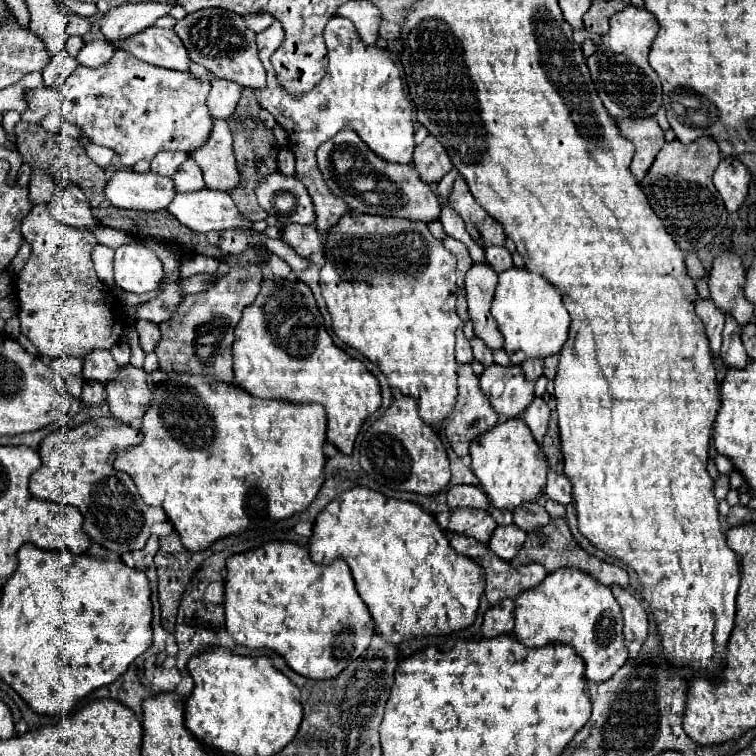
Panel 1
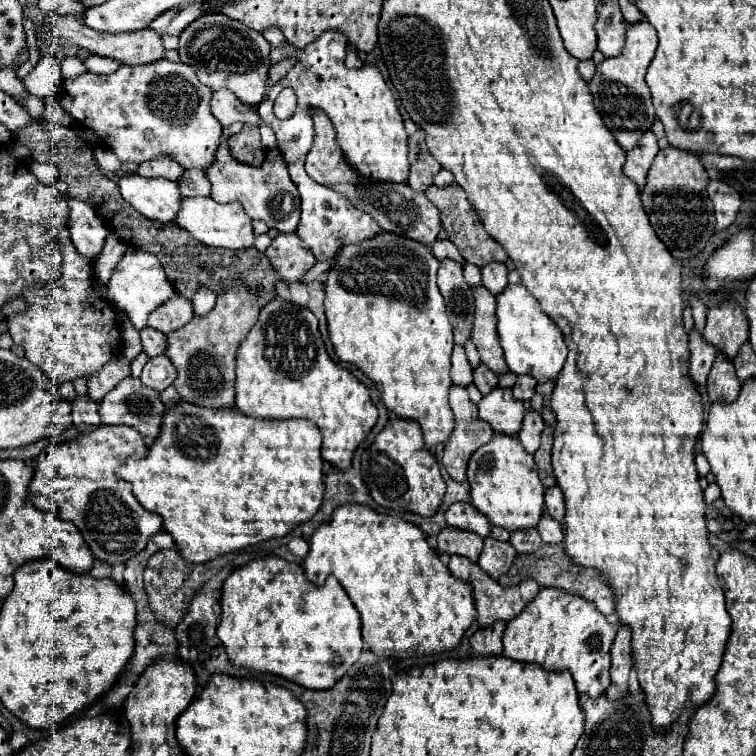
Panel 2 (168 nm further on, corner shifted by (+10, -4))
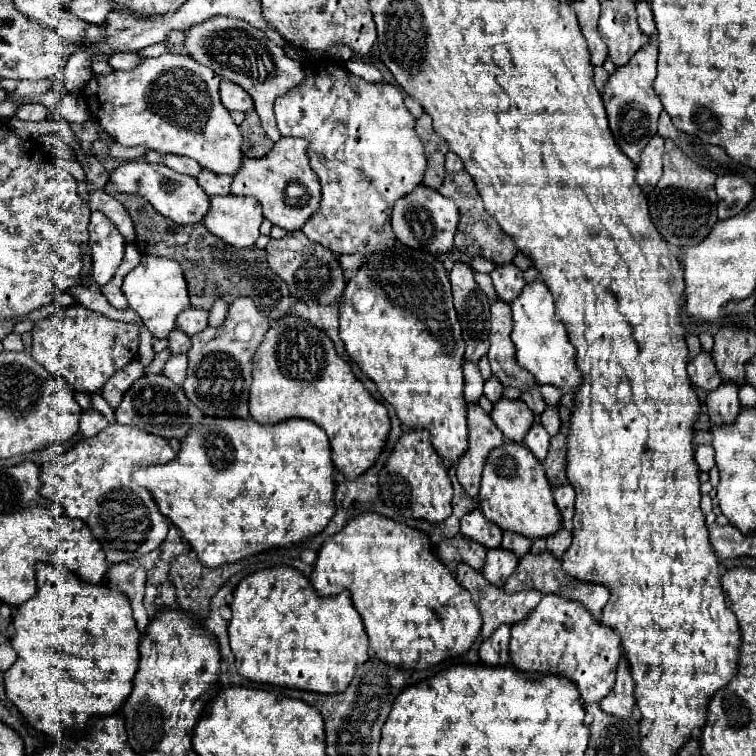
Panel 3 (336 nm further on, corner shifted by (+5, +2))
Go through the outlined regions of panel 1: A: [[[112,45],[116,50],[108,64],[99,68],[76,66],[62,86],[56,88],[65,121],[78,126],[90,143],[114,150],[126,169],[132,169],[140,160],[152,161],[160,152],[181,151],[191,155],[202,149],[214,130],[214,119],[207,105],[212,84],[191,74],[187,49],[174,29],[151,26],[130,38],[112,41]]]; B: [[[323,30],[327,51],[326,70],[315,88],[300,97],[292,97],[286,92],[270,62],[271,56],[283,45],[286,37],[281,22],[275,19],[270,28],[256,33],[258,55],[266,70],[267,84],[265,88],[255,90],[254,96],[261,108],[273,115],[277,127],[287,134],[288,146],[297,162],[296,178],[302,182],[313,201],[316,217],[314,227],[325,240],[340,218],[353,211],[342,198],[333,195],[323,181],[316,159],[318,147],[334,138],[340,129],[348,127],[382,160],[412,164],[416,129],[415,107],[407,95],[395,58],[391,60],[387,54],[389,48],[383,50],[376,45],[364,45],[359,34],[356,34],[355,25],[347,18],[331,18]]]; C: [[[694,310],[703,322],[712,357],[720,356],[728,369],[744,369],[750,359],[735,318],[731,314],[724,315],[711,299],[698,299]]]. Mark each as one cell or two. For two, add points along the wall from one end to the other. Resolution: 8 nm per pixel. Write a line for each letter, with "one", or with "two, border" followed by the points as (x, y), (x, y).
A: two, border (116, 49), (125, 49), (139, 60), (153, 65), (188, 71)
B: one
C: two, border (725, 315), (721, 332), (720, 355)

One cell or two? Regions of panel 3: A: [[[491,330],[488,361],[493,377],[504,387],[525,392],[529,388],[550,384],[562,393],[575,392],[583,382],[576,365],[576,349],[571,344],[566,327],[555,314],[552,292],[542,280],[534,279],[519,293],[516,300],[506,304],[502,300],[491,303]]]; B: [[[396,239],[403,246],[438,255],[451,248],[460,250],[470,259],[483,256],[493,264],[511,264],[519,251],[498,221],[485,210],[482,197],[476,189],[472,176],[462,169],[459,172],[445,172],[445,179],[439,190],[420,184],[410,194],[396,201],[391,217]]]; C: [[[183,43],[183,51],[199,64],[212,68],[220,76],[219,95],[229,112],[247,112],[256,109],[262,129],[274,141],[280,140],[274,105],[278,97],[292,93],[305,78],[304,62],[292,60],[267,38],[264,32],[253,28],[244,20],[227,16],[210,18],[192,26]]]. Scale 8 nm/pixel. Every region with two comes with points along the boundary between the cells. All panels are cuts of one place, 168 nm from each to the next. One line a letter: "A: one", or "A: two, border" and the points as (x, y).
A: two, border (509, 304), (511, 317), (510, 338), (514, 346), (514, 358), (539, 384)
B: two, border (437, 191), (449, 197), (458, 208), (459, 224), (453, 237), (453, 246)
C: two, border (221, 79), (237, 83), (251, 97), (255, 108)

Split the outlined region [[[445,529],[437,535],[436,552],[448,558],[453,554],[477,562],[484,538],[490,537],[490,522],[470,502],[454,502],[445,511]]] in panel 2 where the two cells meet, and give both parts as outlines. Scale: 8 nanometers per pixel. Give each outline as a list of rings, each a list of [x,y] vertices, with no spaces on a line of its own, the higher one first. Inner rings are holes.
[[[454,502],[445,511],[446,525],[469,530],[484,538],[490,537],[490,522],[470,502]]]
[[[446,525],[437,535],[436,552],[445,558],[458,554],[469,558],[471,562],[477,562],[483,551],[483,545],[484,539],[479,534]]]

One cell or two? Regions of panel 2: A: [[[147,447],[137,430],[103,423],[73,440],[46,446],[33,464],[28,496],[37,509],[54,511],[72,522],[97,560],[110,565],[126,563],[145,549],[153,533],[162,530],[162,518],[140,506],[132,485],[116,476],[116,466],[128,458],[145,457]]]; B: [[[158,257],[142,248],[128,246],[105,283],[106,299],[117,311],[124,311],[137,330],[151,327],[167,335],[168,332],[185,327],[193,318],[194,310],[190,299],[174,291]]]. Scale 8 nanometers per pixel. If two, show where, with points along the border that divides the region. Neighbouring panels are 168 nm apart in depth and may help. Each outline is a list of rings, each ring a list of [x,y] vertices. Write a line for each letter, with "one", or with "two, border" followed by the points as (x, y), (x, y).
A: one
B: two, border (174, 291), (147, 317), (148, 326)

